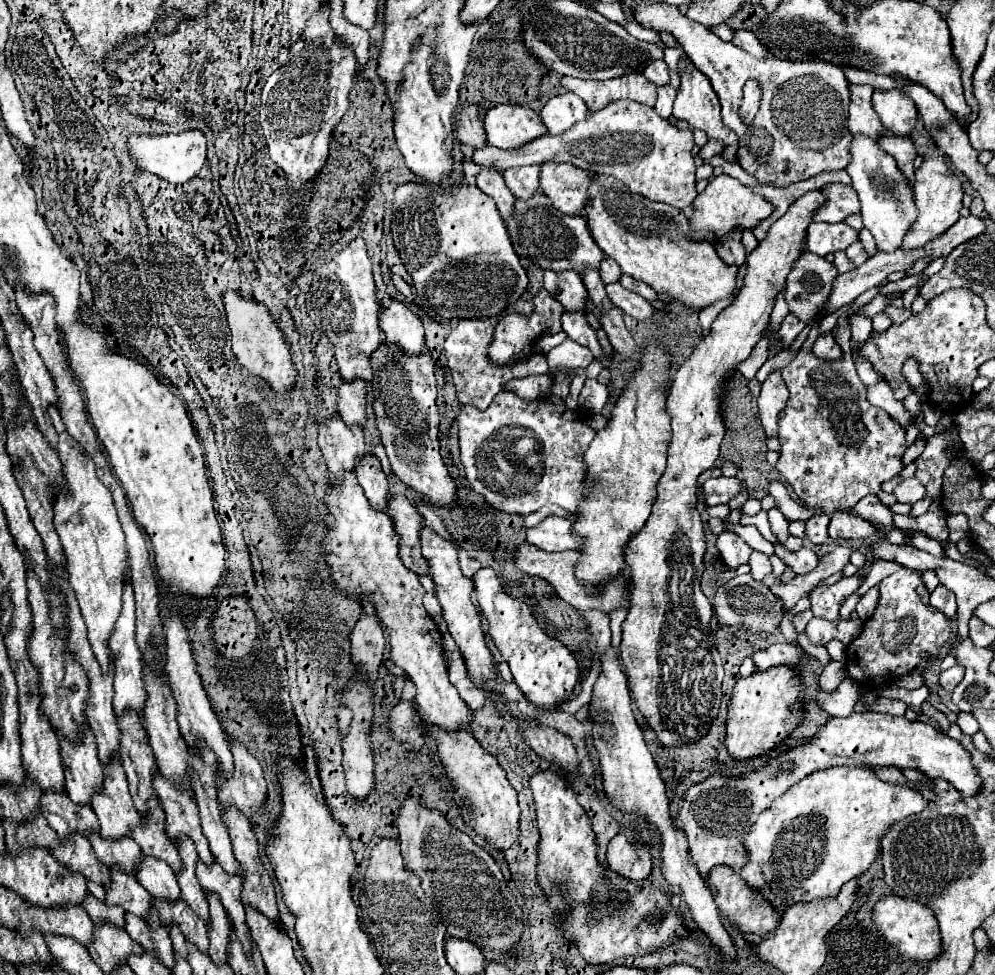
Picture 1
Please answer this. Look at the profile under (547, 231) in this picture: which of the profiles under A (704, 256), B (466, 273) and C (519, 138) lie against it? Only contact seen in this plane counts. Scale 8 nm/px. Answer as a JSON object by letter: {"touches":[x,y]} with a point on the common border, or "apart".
{"A":{"touches":[592,235]},"B":{"touches":[511,240]},"C":"apart"}

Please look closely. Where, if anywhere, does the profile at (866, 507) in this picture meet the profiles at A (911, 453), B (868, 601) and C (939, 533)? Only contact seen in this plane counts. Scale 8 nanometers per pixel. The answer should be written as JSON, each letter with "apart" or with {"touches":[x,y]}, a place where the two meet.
{"A":"apart","B":"apart","C":{"touches":[894,523]}}

